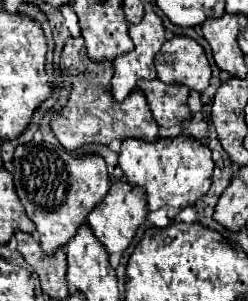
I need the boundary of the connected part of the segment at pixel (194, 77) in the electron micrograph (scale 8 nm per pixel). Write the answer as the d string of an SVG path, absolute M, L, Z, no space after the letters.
M174 36L166 40L154 63L158 78L166 84L180 82L196 92L208 88L212 68L204 48L194 38Z

